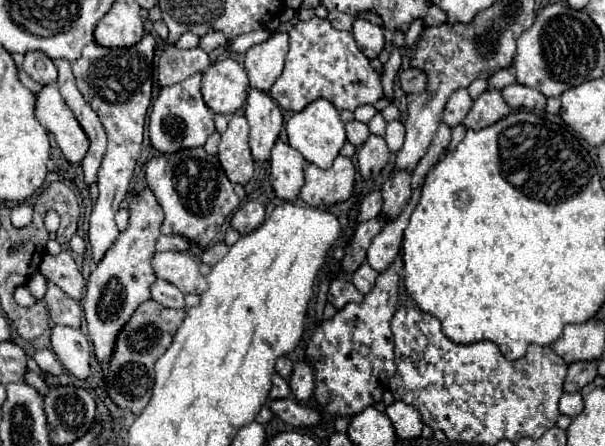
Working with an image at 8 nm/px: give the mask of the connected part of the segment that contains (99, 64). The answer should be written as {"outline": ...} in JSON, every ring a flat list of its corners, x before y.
{"outline":[[145,34,141,42,137,42,131,48,103,48,91,42,83,48,81,58,73,62,77,88,87,98,91,108,99,114,99,120,107,132,107,152,103,156,97,176,99,198,89,218,89,244,95,262,99,262,99,258,111,248,111,242,119,236,113,216,127,196,129,182,133,178,142,150,143,130,145,130,143,124,147,108,151,104,153,54,155,54,155,38,151,34]]}

